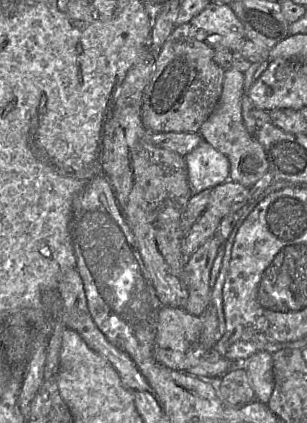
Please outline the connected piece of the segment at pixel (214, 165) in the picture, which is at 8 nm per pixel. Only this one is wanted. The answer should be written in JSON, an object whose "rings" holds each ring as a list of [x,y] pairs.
{"rings":[[[205,140],[186,154],[185,160],[192,194],[213,189],[230,178],[228,158]]]}

